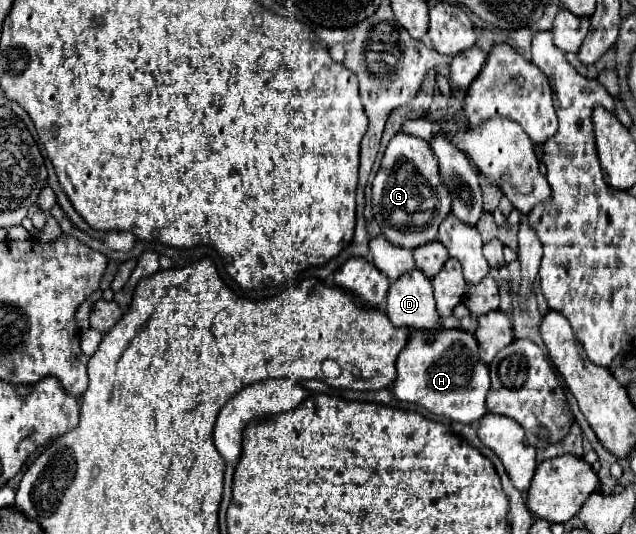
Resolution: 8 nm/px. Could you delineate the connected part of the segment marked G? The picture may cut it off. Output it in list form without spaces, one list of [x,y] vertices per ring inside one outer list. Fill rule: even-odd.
[[[396,133],[384,151],[380,171],[376,173],[376,179],[372,183],[374,219],[382,227],[384,237],[392,245],[404,249],[414,249],[418,245],[434,241],[442,217],[446,217],[452,207],[450,193],[438,175],[438,161],[428,147],[430,145],[424,139]]]

